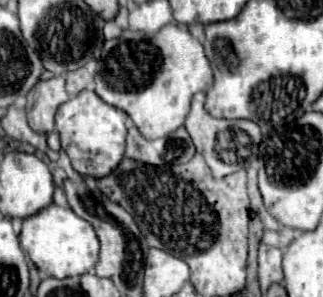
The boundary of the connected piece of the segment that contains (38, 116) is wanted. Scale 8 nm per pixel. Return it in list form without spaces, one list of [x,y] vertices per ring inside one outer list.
[[[64,77],[38,81],[34,89],[28,93],[28,103],[26,103],[26,117],[30,129],[46,135],[52,133],[54,113],[64,101],[68,101],[68,93],[64,89]]]

